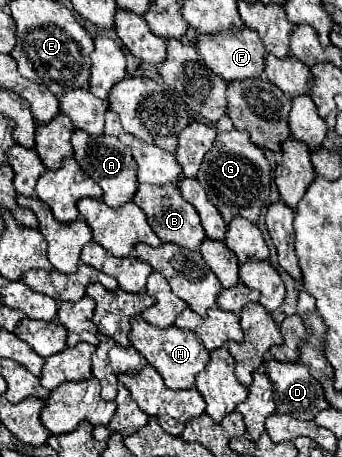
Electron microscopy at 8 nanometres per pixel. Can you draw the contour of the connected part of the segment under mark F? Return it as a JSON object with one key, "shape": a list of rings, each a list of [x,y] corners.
{"shape":[[[244,27],[242,31],[222,31],[216,35],[198,35],[196,39],[196,47],[200,57],[206,61],[206,65],[222,79],[226,81],[242,81],[242,79],[260,79],[260,75],[264,73],[264,45],[258,39],[258,35],[254,31],[250,31],[248,27]]]}

